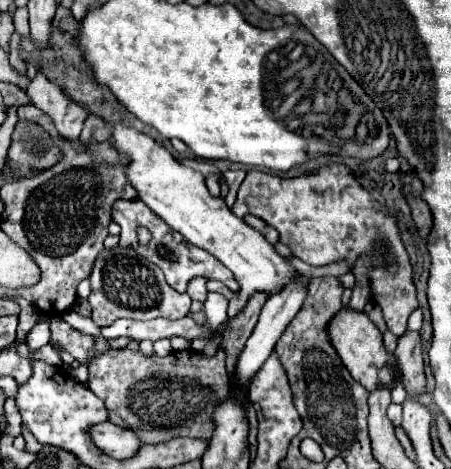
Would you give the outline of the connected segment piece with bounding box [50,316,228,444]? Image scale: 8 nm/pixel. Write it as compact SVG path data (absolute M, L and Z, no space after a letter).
M51 317L52 345L59 345L62 349L74 356L79 363L84 363L90 370L88 388L106 404L108 420L116 426L130 428L142 444L158 444L162 440L170 440L174 436L194 436L194 438L210 438L214 432L214 410L222 404L228 396L228 378L224 374L224 360L226 352L222 348L216 350L214 356L206 356L196 350L180 350L170 352L168 356L160 358L156 354L144 356L140 350L110 350L100 356L90 356L95 347L95 338L74 330L61 317Z

